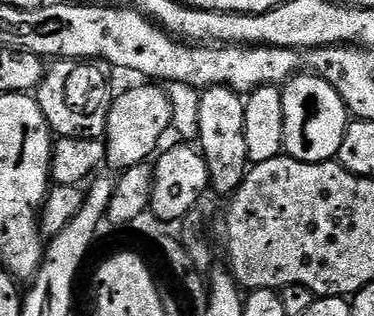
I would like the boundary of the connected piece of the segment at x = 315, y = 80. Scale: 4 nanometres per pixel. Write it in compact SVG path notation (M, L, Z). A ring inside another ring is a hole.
M297 73L283 84L284 151L291 159L307 163L335 160L342 149L342 137L350 122L350 112L334 85L315 73Z

